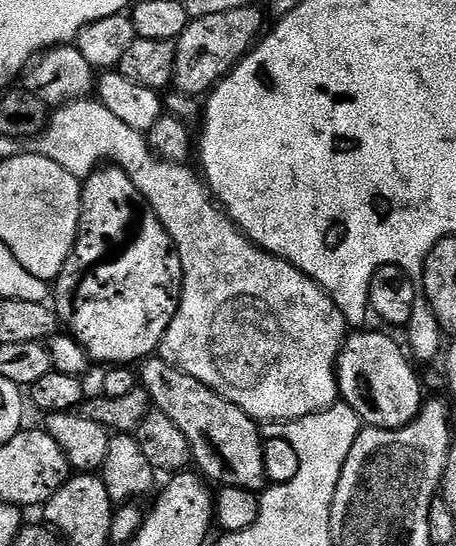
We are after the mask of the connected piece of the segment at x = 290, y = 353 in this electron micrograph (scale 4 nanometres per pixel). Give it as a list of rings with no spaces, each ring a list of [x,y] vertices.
[[[99,99],[69,100],[51,113],[43,133],[27,141],[27,151],[58,162],[81,182],[105,162],[121,168],[138,186],[142,198],[152,207],[170,234],[182,258],[184,289],[180,309],[174,314],[158,349],[159,359],[198,378],[212,392],[234,402],[251,420],[287,422],[306,418],[337,403],[340,387],[336,385],[336,360],[346,339],[344,316],[334,306],[324,289],[290,262],[259,248],[241,232],[228,213],[216,203],[207,184],[191,172],[188,164],[171,164],[160,159],[148,145],[148,137],[130,130],[115,114],[110,114]]]

